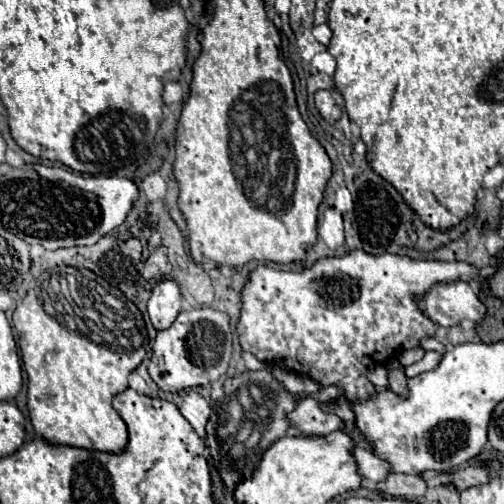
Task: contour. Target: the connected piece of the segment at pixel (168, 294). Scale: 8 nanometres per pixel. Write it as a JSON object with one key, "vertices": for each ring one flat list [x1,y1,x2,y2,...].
{"vertices":[[164,279,152,289,152,297,148,301,148,315,156,329,168,329,172,321,176,321,182,311,182,295,174,281]]}

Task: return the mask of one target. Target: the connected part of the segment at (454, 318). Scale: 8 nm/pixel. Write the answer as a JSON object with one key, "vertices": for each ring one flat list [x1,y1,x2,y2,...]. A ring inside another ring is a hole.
{"vertices":[[464,281,438,283,416,303,434,323,444,327,460,325,464,319,480,323,486,317,484,303]]}

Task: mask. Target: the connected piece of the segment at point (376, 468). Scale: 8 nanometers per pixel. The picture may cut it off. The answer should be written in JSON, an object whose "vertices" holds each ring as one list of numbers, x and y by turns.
{"vertices":[[360,447,356,449,356,461,358,461,360,473,362,473,366,479,374,481,374,483,386,481,386,477,392,473,392,467,390,467,384,459,380,459,380,457,376,457,374,453,364,451,364,449,360,449]]}

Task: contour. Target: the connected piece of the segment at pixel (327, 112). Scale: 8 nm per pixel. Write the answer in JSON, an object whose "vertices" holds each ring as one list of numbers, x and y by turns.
{"vertices":[[318,91,316,93,316,109,320,111,320,115,328,121,328,123,334,123,340,119,342,115,342,109,338,107,334,95,330,91]]}

